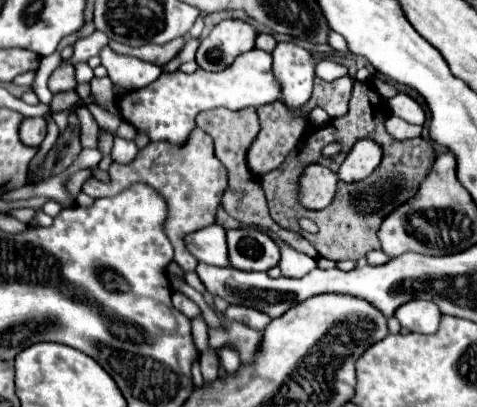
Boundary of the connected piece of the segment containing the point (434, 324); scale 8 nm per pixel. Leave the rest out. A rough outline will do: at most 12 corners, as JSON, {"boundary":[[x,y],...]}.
{"boundary":[[426,300],[406,302],[396,310],[402,328],[434,334],[440,310]]}

